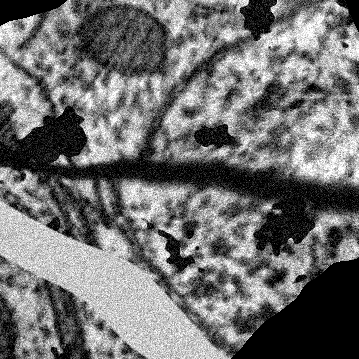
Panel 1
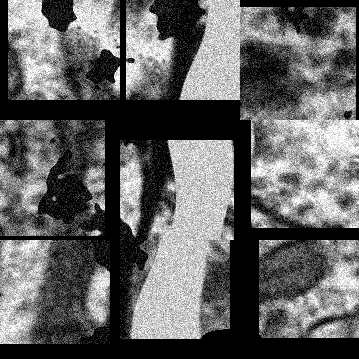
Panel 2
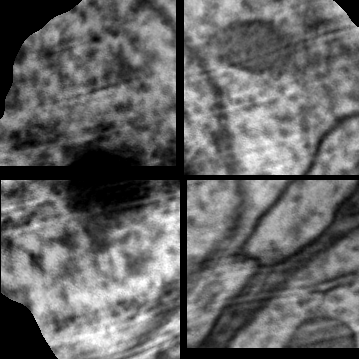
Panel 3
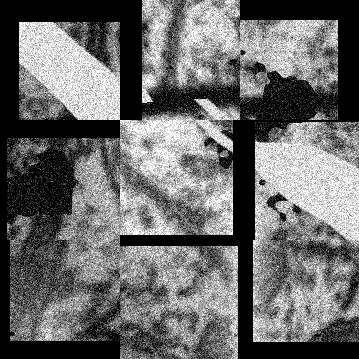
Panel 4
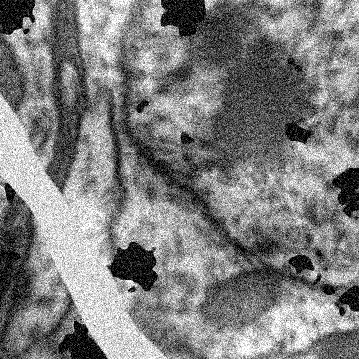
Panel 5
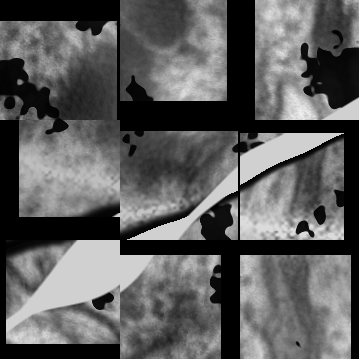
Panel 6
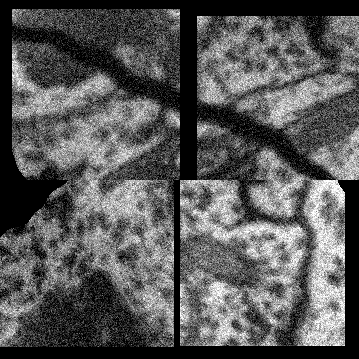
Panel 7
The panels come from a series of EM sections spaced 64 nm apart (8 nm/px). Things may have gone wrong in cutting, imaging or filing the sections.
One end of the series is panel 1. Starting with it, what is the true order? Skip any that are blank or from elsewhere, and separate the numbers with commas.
1, 2, 3, 4, 5, 6, 7

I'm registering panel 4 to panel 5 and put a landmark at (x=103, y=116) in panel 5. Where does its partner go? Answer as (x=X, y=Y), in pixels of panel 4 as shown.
(x=95, y=148)

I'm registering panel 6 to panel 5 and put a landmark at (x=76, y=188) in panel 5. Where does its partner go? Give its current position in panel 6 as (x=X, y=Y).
(x=284, y=195)

